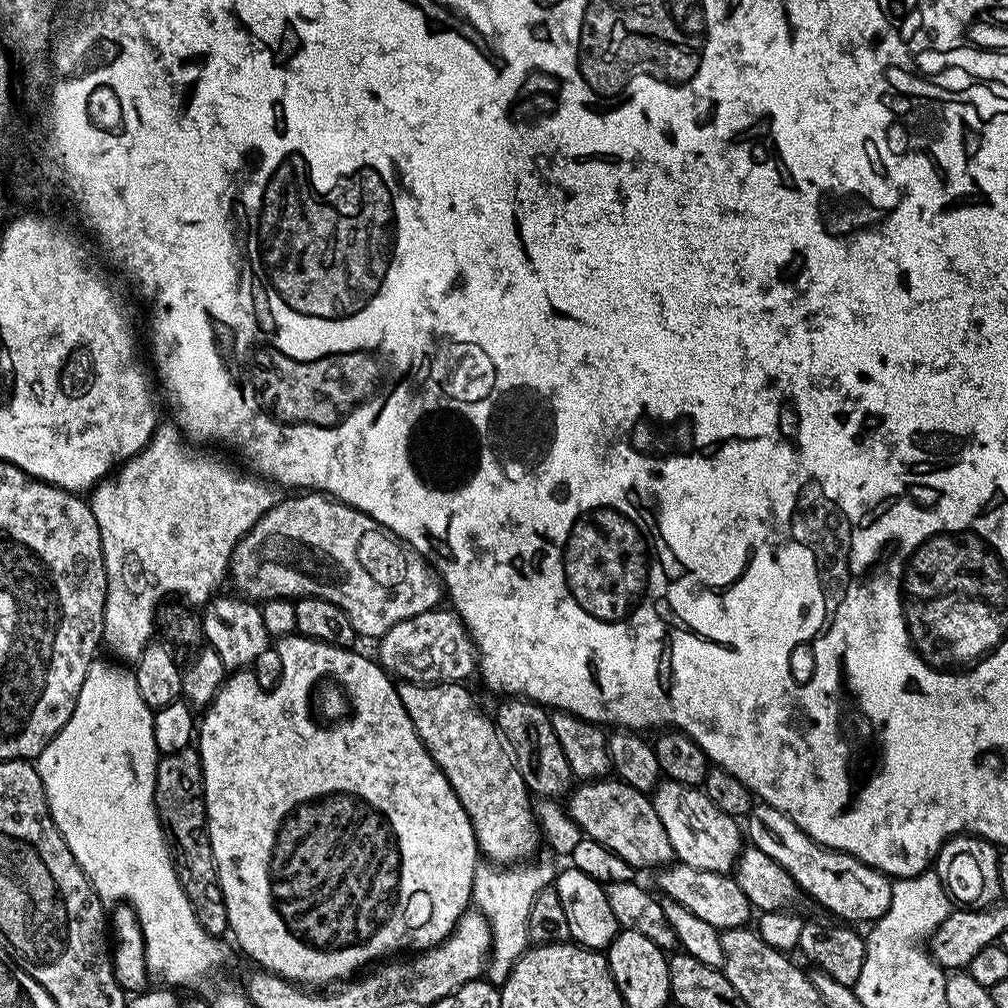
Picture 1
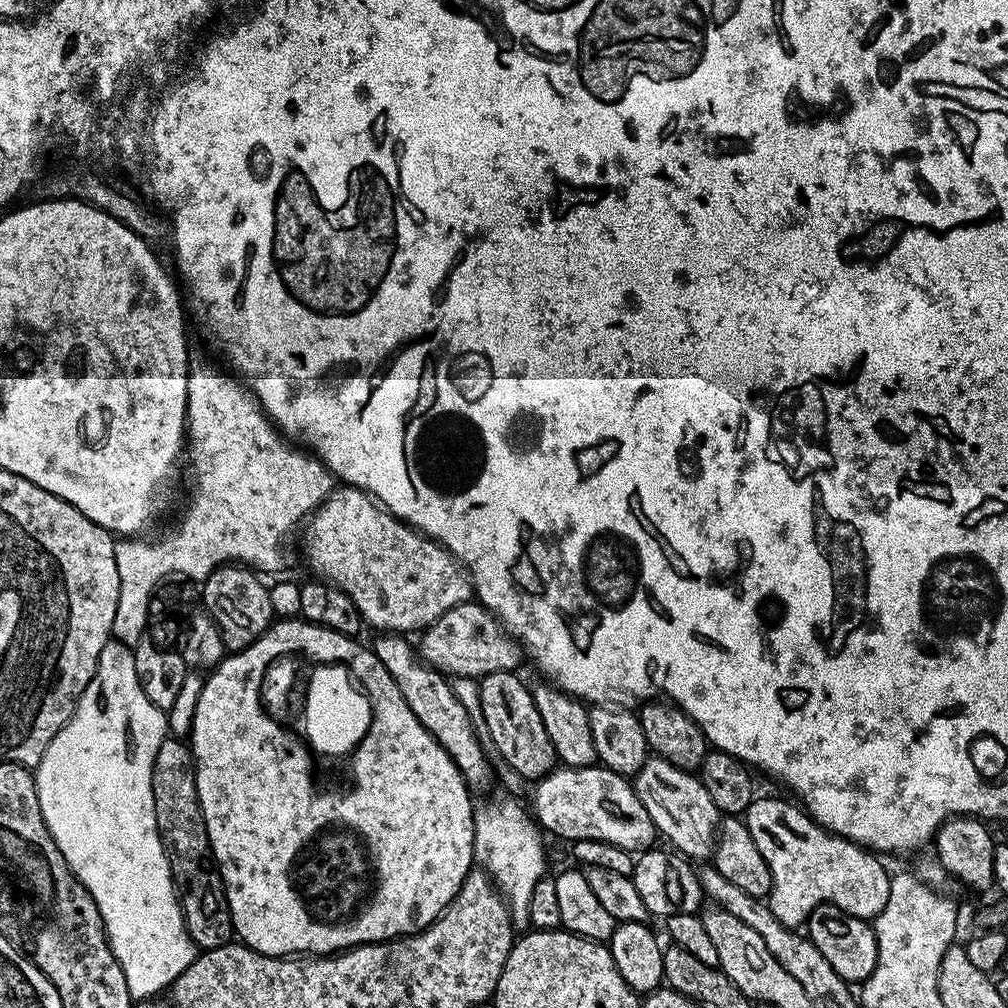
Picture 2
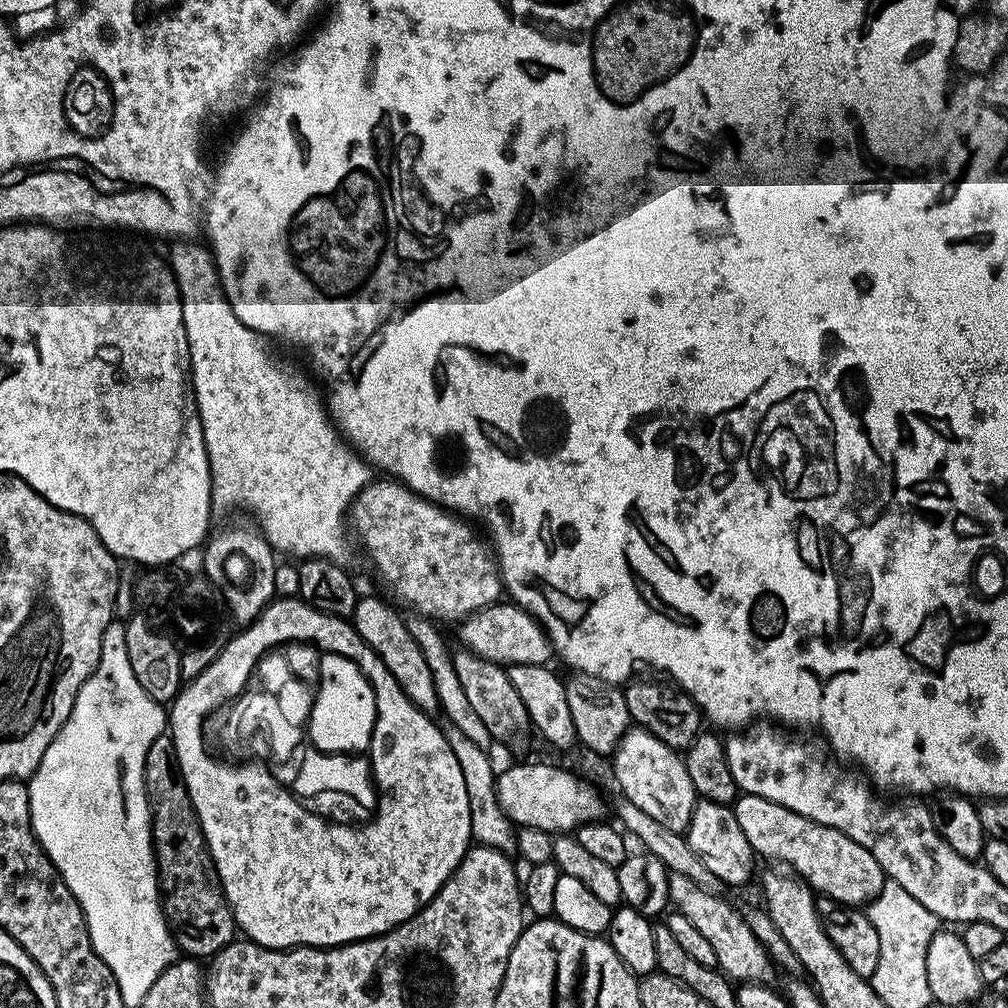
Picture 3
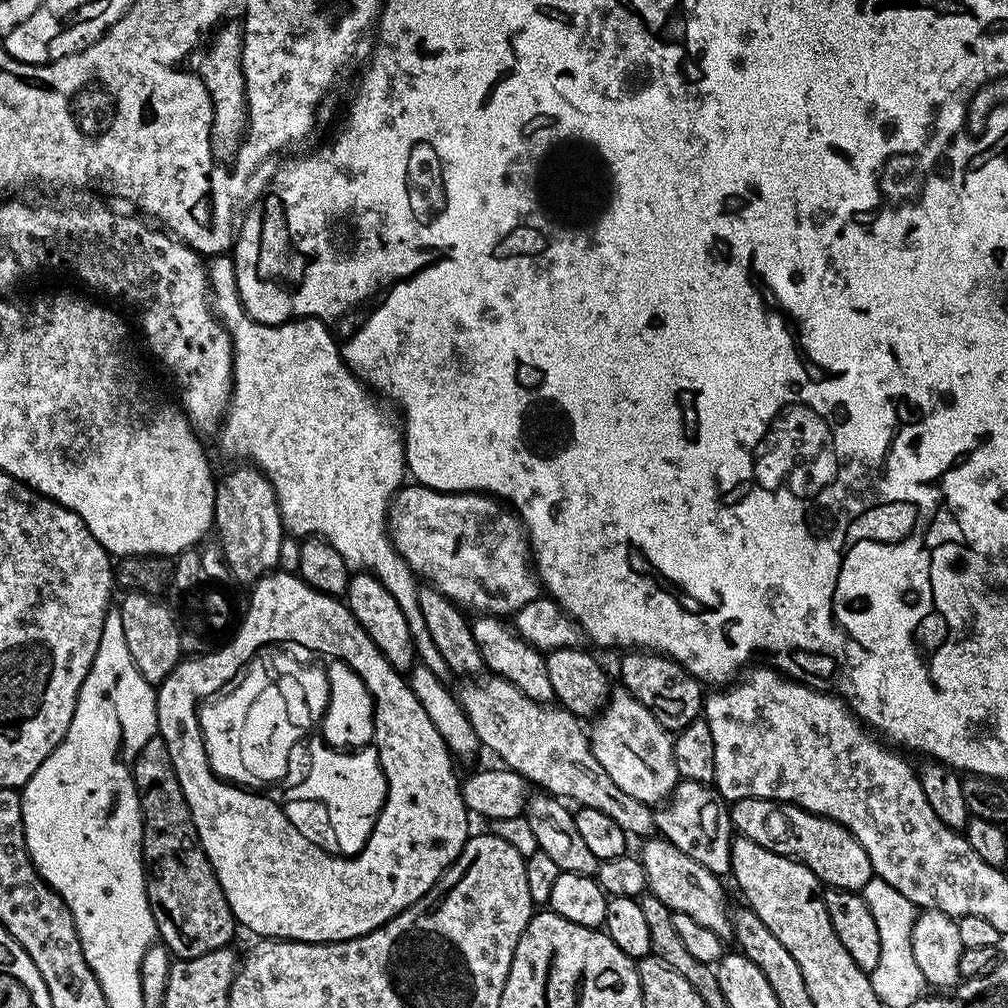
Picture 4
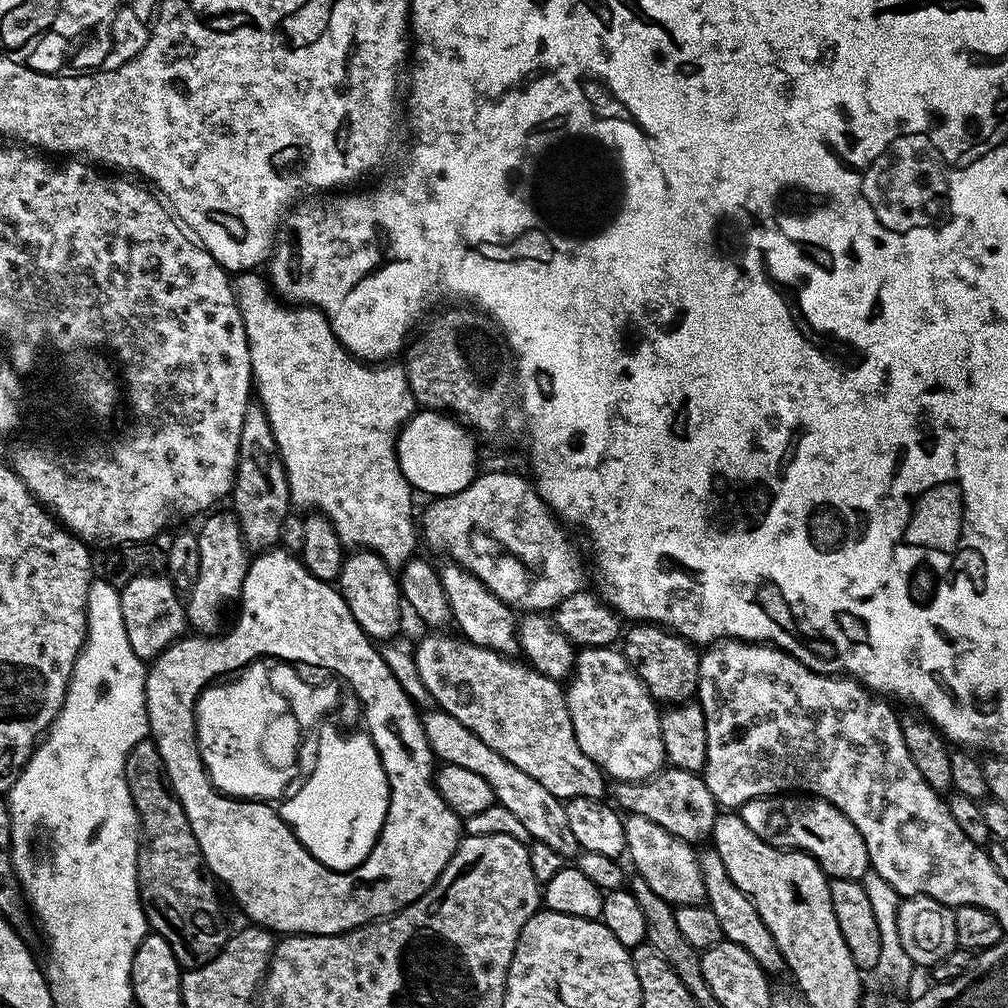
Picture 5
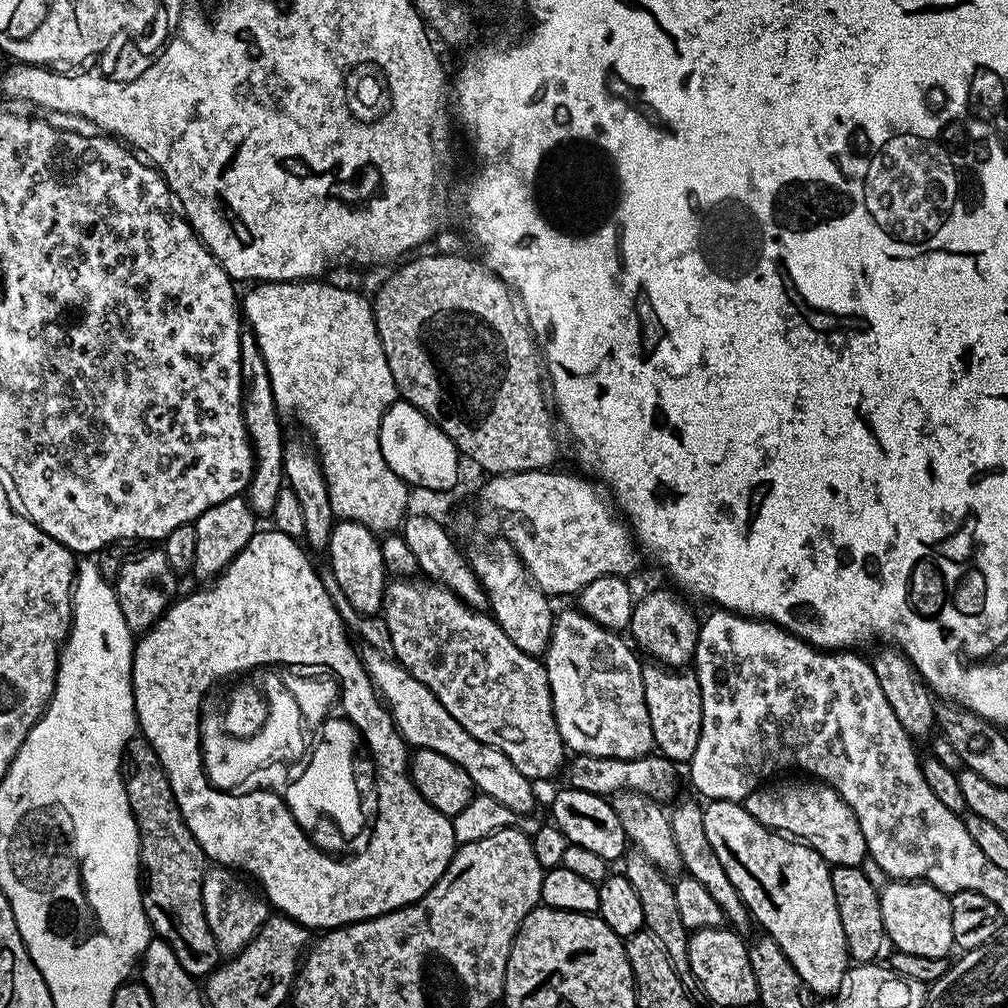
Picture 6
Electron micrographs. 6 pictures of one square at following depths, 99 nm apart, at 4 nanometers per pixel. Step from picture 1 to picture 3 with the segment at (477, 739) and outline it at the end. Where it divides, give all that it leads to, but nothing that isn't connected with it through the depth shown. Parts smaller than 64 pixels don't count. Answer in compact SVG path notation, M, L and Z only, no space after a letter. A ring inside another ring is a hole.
M361 595L356 601L350 622L362 642L366 642L366 646L370 646L370 650L374 650L374 654L378 654L382 662L386 662L386 670L394 674L394 682L402 686L402 690L419 708L427 709L434 678L430 674L430 666L426 666L426 658L422 658L418 642L414 642L414 634L410 634L405 617L400 617L390 605L378 597Z

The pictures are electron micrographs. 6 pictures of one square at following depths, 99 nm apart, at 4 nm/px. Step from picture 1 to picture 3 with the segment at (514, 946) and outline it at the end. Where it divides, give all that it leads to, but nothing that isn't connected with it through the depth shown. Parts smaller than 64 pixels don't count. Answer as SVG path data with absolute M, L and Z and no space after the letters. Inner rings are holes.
M448 726L443 729L446 742L450 742L450 750L454 750L454 758L458 758L458 766L462 766L462 778L466 778L466 794L470 798L470 814L472 815L472 839L477 845L485 848L497 848L500 852L511 853L516 848L517 829L514 827L503 806L496 797L497 772L494 760L485 749L474 746L462 730Z

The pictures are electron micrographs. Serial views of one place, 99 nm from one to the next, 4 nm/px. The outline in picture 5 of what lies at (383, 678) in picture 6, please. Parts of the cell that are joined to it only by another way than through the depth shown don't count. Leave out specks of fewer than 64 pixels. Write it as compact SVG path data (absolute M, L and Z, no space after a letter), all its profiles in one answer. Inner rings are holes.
M425 711L422 716L424 733L432 747L433 757L437 761L462 766L474 774L479 774L481 778L486 778L486 782L490 782L490 790L495 803L506 806L506 810L510 810L510 814L515 814L518 817L518 822L522 822L522 826L526 826L529 837L535 843L551 846L553 850L558 850L558 854L562 854L566 858L575 857L581 851L578 838L574 838L574 833L570 830L566 819L565 801L550 794L550 790L546 790L546 786L542 786L542 782L534 782L534 778L530 778L530 774L522 774L522 770L518 770L518 766L506 762L506 758L502 758L498 754L498 750L490 750L490 746L486 746L486 742L482 742L478 738L478 734L474 734L469 728L462 726L462 722L458 722L458 718L454 718L448 712L428 711Z

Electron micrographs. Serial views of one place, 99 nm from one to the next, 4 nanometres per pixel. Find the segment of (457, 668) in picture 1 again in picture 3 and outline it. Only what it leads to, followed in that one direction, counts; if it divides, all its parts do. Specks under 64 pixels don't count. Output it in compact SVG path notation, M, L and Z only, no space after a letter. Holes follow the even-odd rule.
M514 602L504 603L488 604L477 612L470 613L459 625L460 640L464 643L461 645L478 658L499 666L547 665L551 656L554 656L554 646L553 643L551 646L539 621L520 605Z

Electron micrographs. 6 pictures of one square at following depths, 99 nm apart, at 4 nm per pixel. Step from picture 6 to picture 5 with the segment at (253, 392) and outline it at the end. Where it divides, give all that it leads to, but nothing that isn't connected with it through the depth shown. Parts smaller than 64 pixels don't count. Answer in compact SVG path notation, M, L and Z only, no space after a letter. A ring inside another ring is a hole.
M259 402L249 403L242 418L242 438L238 438L236 477L232 483L231 500L231 511L235 512L244 542L253 553L267 552L279 545L280 527L289 516L293 502L284 463L280 461L280 451Z

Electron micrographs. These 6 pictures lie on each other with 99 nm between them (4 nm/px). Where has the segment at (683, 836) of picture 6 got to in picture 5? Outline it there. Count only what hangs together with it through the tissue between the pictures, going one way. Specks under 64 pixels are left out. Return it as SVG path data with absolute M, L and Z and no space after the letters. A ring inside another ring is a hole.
M708 846L705 852L699 853L698 859L704 883L704 900L708 908L714 910L719 924L722 925L724 939L742 946L742 950L746 950L746 954L750 954L750 958L754 958L754 962L758 962L758 966L763 972L775 974L775 972L781 971L783 973L786 968L784 955L782 950L778 950L778 942L774 942L774 934L770 934L766 922L762 922L762 914L758 914L752 897L746 895L742 890L738 890L738 886L734 886L734 878L730 878L730 874L726 874L722 854L718 854L716 847Z

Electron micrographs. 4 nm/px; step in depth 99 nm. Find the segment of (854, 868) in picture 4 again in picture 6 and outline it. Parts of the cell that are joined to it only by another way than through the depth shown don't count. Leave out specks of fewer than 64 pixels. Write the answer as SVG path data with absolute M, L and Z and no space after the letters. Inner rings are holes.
M800 778L793 784L768 782L756 788L742 803L745 810L771 832L779 832L795 838L816 851L830 866L859 868L868 856L866 838L862 838L862 826L854 818L854 810L831 788L815 778Z

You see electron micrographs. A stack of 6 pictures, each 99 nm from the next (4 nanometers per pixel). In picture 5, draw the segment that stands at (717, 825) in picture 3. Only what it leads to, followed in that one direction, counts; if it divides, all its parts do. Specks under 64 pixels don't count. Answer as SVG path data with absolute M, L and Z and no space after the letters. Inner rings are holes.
M668 766L648 780L641 780L639 783L622 780L615 787L613 792L611 789L611 799L625 813L650 818L650 822L658 822L662 830L670 830L670 834L693 846L699 845L699 840L707 841L711 837L712 827L718 815L718 805L701 773Z

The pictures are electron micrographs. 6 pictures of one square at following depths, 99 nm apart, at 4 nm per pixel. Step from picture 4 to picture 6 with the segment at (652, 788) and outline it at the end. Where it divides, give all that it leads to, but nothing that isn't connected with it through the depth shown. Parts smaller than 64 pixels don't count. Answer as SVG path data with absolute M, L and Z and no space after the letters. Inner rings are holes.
M579 610L564 612L561 616L559 613L553 619L552 637L548 643L548 650L542 657L542 663L550 682L554 714L558 730L564 739L565 749L581 756L623 760L636 760L653 751L650 714L646 710L646 698L642 686L644 668L639 659L641 660L641 657L633 651L623 635L608 631Z

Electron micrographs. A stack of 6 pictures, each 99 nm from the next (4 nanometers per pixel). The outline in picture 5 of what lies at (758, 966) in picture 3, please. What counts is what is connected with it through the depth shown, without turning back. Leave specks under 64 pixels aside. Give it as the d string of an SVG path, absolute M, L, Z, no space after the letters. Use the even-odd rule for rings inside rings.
M635 814L623 817L626 834L627 859L632 859L635 875L642 877L646 886L658 894L667 904L699 904L704 900L704 883L698 852L693 845L680 840L670 830L662 830L658 822L650 822L650 818L642 818Z

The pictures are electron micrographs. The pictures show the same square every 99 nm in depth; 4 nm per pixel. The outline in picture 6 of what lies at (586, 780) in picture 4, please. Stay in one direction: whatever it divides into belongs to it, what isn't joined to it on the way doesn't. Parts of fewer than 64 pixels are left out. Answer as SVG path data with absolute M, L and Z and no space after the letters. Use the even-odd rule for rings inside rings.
M396 578L384 589L382 615L390 626L391 655L422 682L450 710L452 717L478 742L502 750L527 780L548 780L566 764L564 739L558 730L558 722L552 705L550 682L543 663L537 657L526 654L506 638L491 615L469 608L443 584L429 582L424 578Z

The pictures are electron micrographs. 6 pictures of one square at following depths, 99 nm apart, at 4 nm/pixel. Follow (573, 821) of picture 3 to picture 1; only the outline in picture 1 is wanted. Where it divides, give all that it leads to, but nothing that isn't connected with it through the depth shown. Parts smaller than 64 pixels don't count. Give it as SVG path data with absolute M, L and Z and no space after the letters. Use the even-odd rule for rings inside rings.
M615 778L590 780L579 787L567 797L566 811L587 839L602 842L602 846L626 858L633 870L656 870L673 863L674 853L666 826L662 826L662 818L658 818L651 799L645 793Z

